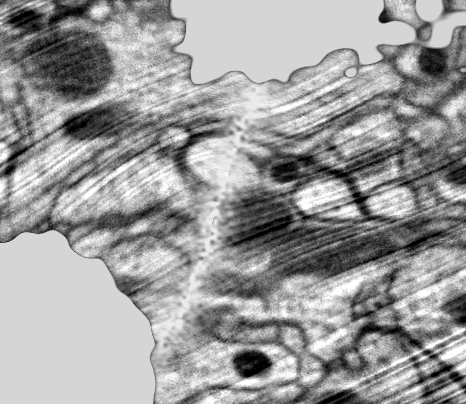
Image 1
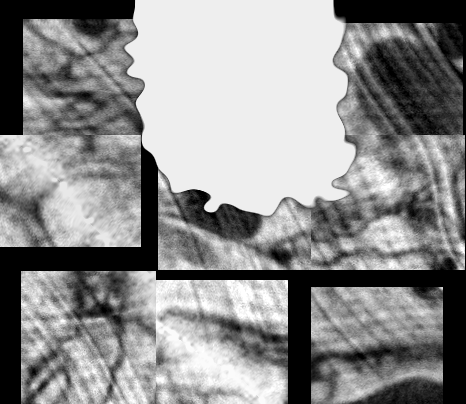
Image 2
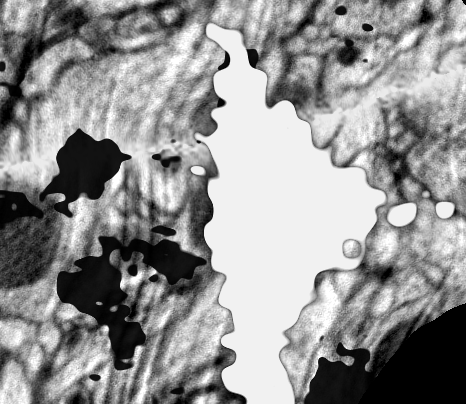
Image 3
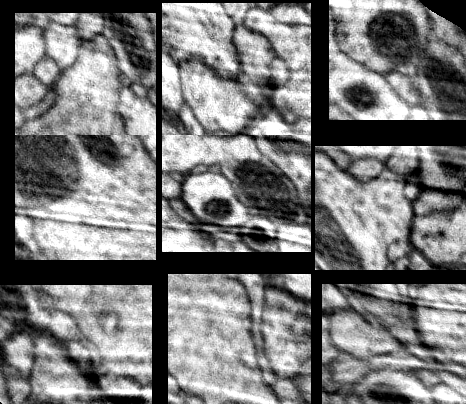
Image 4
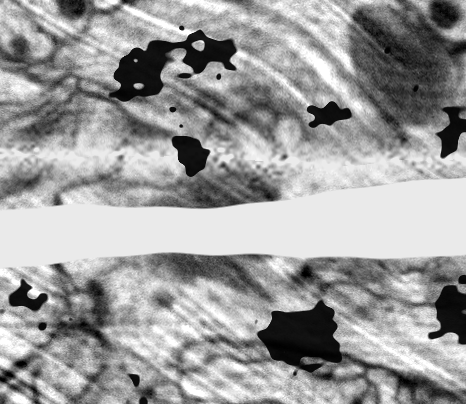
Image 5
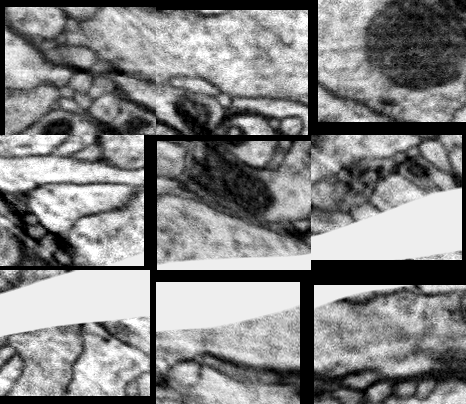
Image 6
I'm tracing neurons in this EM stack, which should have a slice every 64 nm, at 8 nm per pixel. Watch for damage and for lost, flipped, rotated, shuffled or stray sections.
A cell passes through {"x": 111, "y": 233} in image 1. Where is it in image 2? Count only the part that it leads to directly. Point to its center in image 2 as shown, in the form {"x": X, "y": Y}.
{"x": 385, "y": 234}

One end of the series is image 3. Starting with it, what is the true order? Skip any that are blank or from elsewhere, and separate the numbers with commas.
3, 6, 2, 5, 4, 1

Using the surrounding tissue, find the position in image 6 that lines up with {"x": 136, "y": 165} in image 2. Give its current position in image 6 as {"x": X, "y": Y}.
{"x": 135, "y": 173}

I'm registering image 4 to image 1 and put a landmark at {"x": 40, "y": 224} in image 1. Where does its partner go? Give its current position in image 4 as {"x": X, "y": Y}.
{"x": 123, "y": 76}

